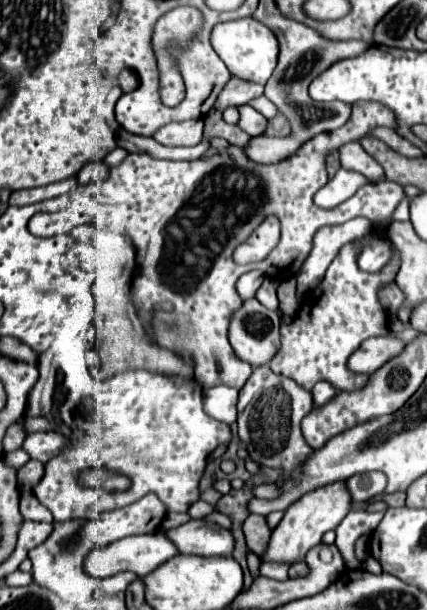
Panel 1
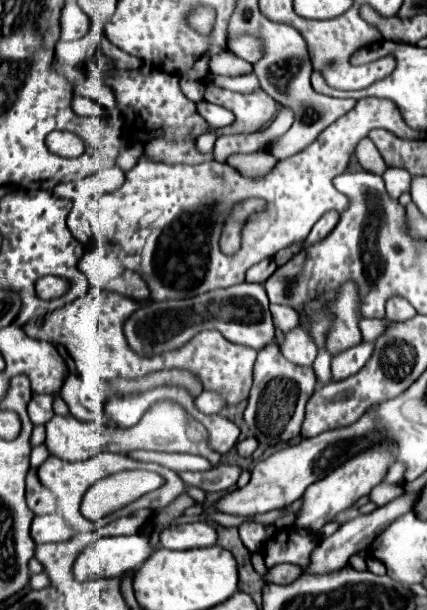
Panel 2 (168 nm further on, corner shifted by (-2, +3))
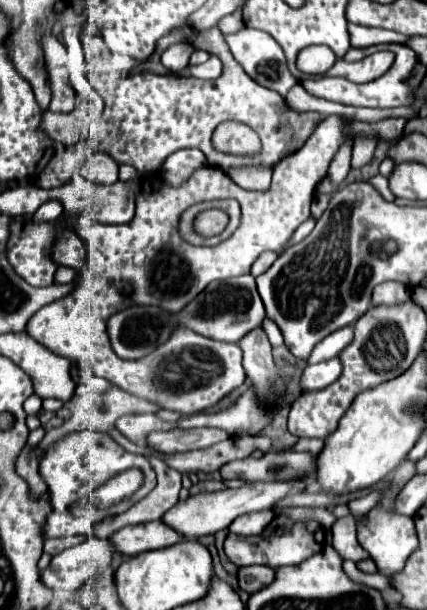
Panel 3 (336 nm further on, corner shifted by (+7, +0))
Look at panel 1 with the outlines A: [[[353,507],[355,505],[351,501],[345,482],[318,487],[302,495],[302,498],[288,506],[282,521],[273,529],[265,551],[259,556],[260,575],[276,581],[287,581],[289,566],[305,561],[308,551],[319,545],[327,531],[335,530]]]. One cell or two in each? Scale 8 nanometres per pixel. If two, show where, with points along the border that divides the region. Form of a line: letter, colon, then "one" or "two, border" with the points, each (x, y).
A: two, border (261, 563), (269, 561), (289, 565)

